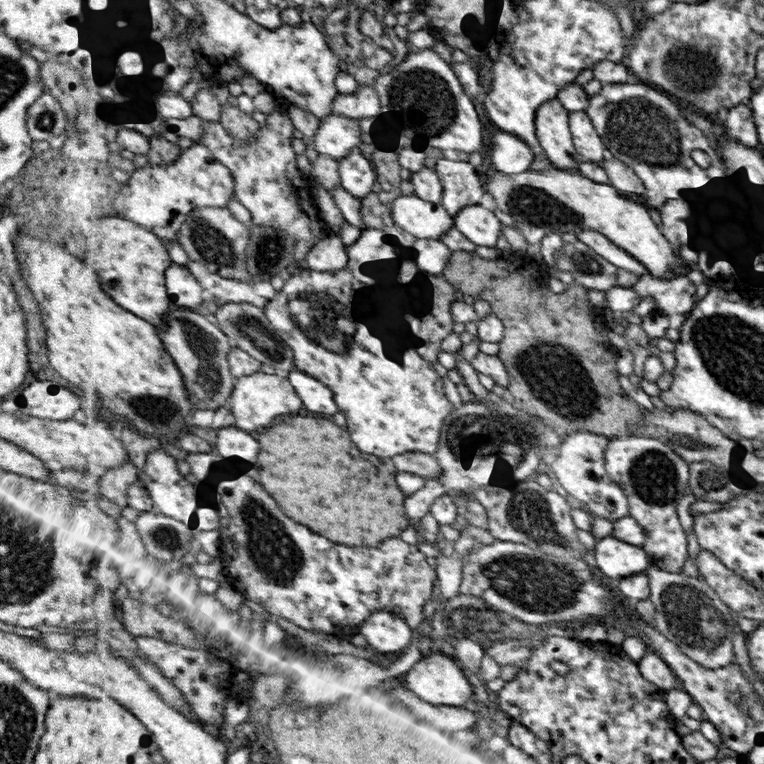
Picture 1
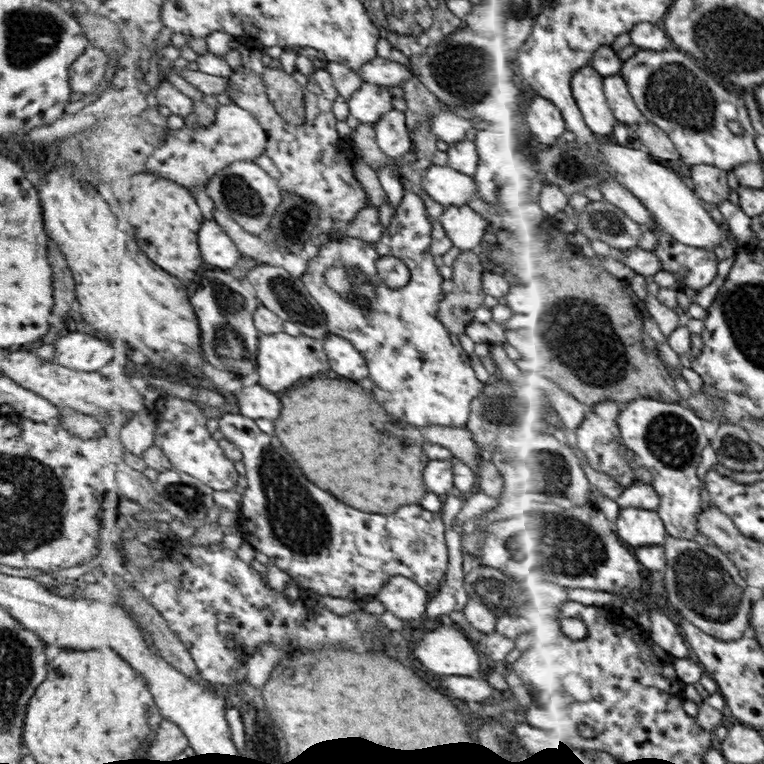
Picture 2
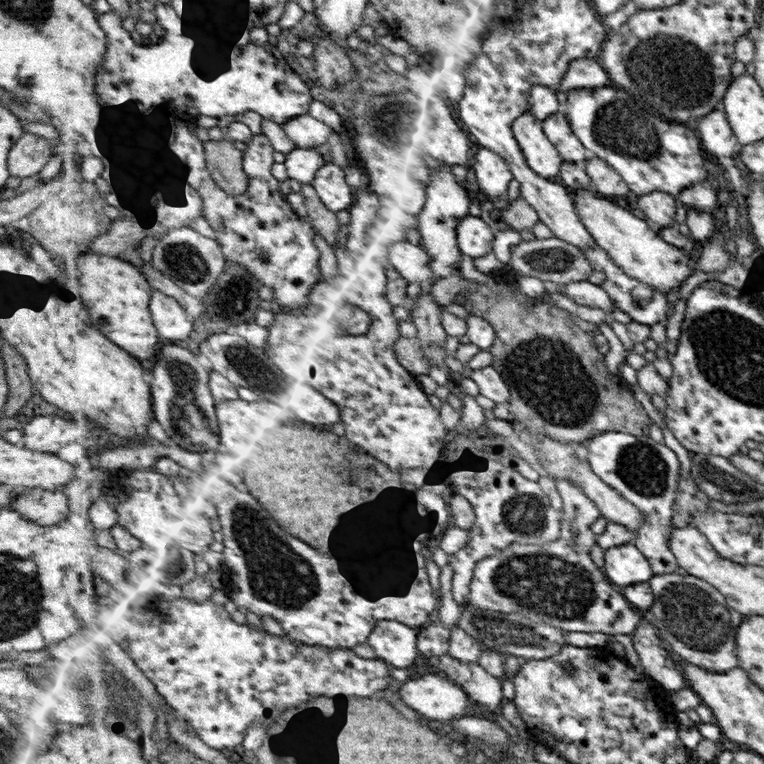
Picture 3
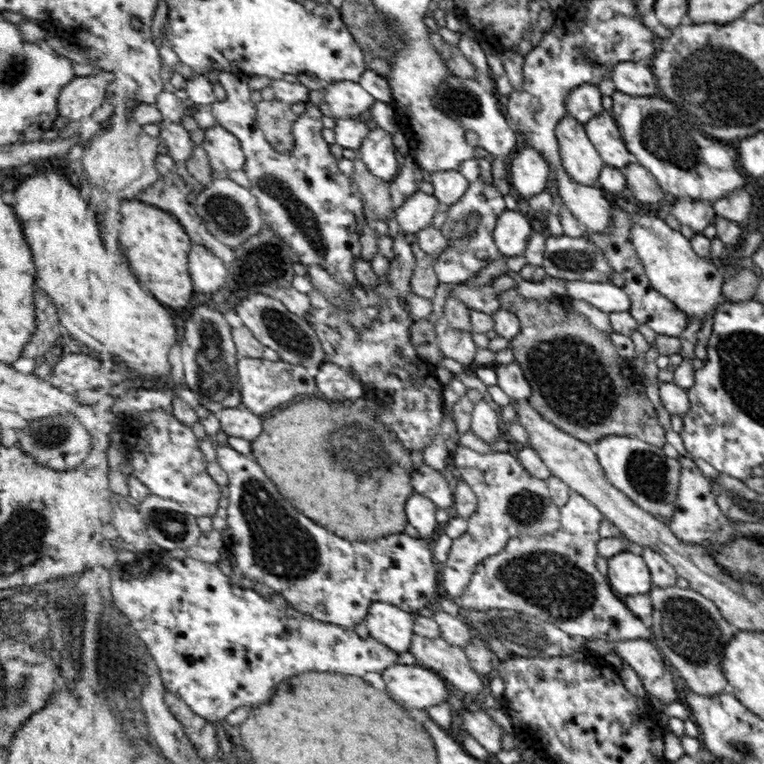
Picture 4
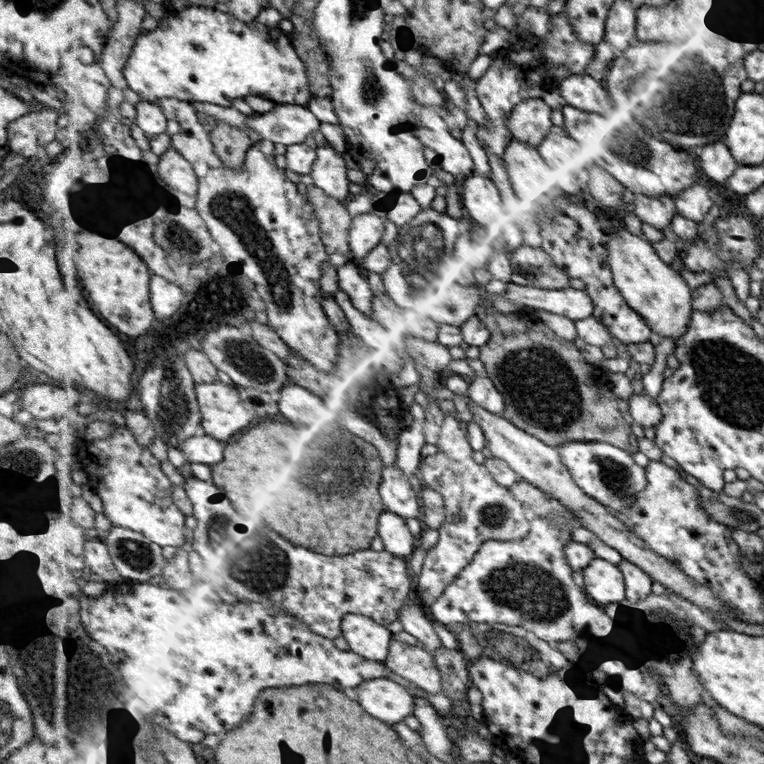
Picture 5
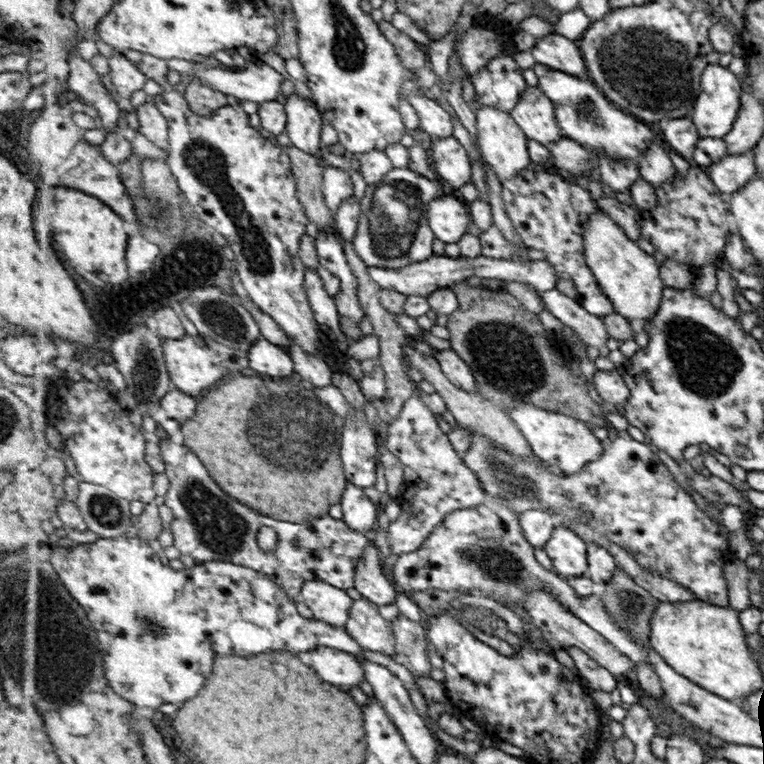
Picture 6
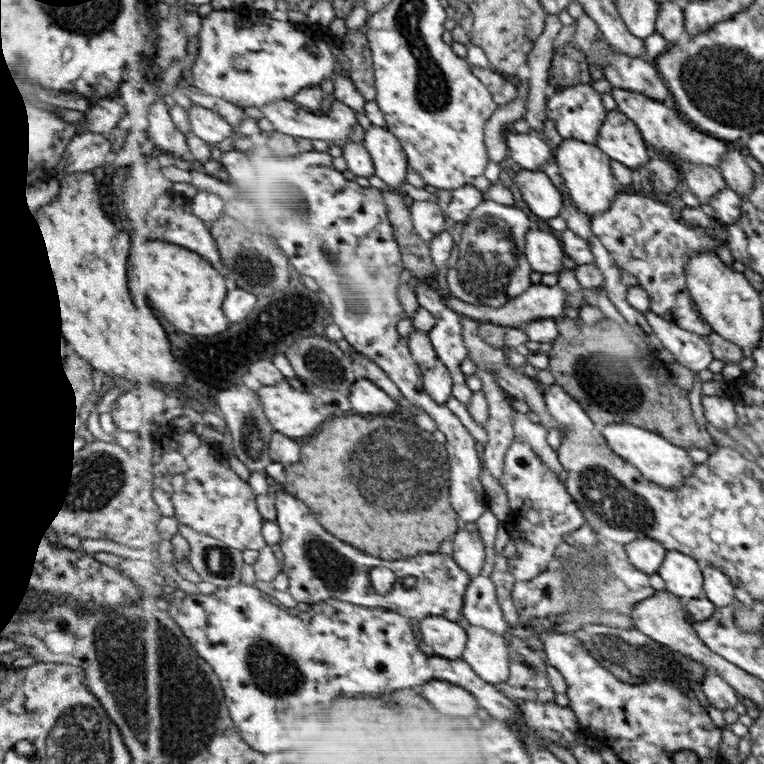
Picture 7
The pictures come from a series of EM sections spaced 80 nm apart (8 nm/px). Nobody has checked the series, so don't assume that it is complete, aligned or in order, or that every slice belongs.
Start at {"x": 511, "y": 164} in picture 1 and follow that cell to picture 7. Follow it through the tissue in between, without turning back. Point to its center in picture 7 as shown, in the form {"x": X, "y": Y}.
{"x": 537, "y": 189}

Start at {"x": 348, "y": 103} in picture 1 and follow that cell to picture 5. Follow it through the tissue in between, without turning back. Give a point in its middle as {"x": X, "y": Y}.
{"x": 289, "y": 126}

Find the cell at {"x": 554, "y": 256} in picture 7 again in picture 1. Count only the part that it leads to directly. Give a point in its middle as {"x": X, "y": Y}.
{"x": 480, "y": 226}

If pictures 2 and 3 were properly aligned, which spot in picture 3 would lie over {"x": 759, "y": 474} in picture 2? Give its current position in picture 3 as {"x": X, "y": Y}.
{"x": 737, "y": 500}

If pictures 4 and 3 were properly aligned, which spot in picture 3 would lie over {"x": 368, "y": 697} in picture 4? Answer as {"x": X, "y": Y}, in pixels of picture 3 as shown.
{"x": 380, "y": 714}

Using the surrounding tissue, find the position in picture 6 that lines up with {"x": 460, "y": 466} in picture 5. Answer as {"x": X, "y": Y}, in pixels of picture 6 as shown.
{"x": 424, "y": 436}

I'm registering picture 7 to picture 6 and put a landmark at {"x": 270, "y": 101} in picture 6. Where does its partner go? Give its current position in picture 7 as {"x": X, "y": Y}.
{"x": 356, "y": 142}

